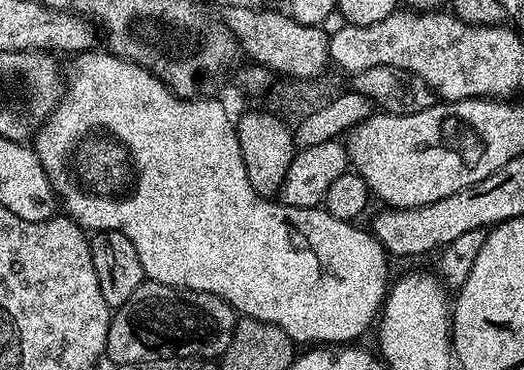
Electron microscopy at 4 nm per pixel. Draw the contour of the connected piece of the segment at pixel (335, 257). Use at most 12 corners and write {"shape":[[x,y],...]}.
{"shape":[[82,52],[32,141],[149,280],[345,346],[372,231],[258,194],[220,99]]}

